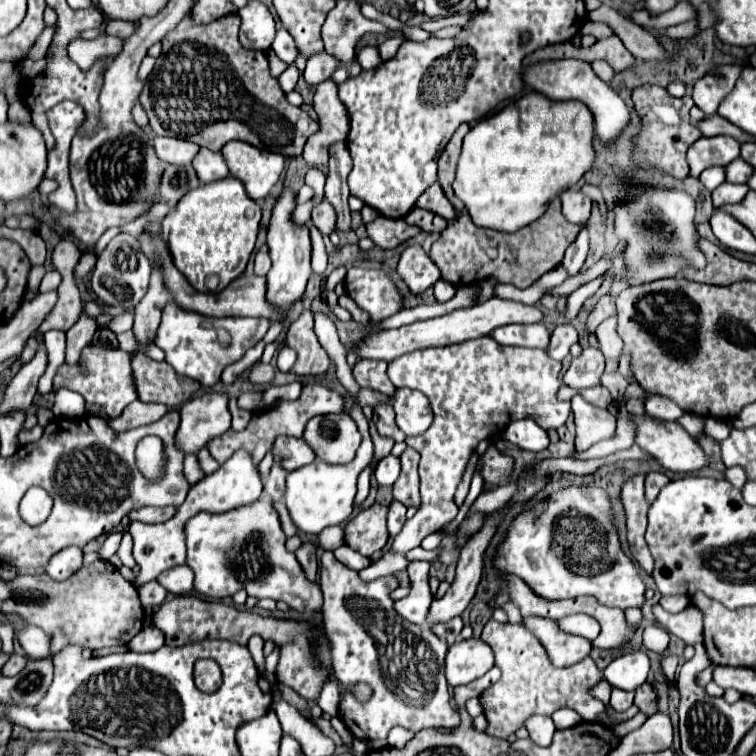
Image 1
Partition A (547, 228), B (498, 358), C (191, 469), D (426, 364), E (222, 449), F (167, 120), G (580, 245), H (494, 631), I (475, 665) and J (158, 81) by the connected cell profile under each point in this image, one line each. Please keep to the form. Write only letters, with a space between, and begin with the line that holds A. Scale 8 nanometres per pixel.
A
B D
C
E
F J
G
H
I

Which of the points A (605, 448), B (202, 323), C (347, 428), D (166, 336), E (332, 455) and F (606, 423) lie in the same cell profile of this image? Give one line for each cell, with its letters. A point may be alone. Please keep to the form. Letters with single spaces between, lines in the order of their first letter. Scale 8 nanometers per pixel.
A
B D
C E
F

